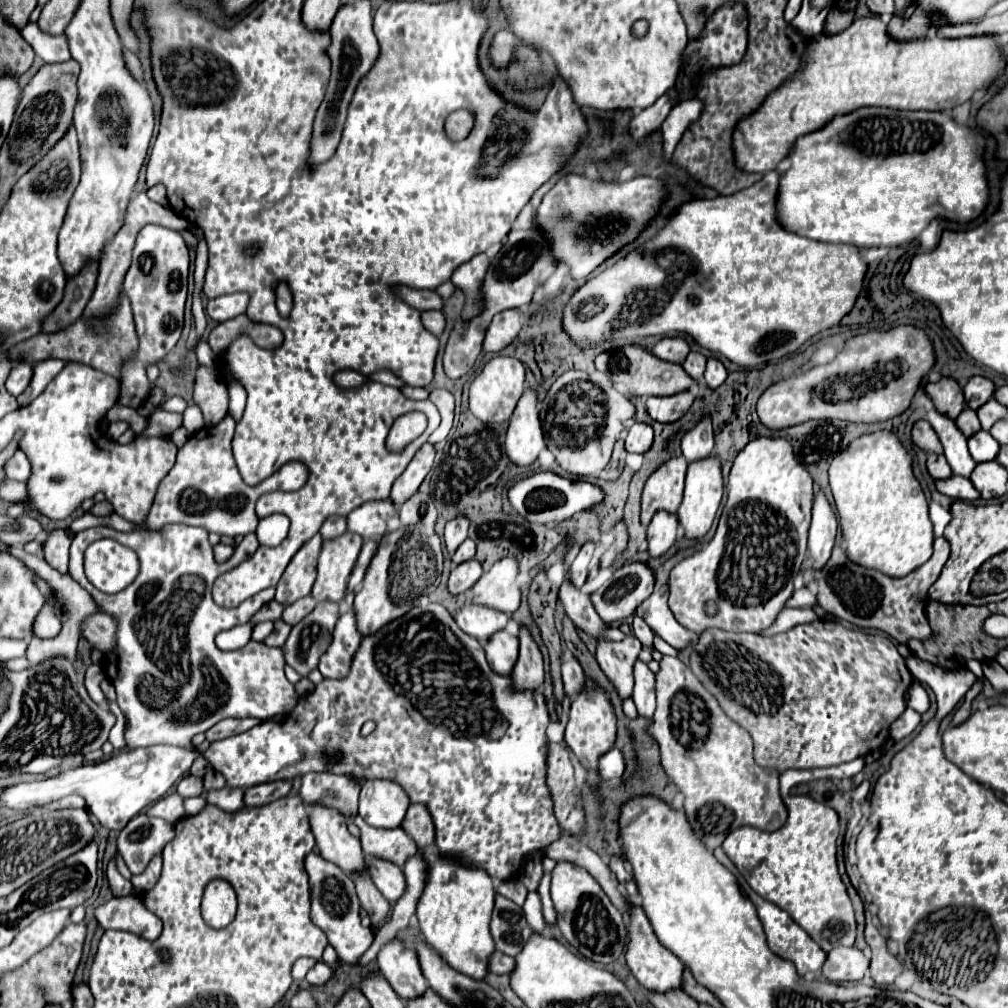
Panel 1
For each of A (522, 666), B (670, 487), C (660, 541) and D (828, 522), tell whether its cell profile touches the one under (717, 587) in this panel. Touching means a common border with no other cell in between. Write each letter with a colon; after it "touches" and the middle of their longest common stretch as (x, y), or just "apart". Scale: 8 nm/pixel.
A: apart
B: apart
C: apart
D: touches (811, 517)

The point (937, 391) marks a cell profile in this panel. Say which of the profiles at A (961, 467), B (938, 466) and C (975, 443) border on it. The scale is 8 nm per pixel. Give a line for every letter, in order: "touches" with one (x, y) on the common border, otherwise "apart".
A: touches (944, 414)
B: apart
C: apart

